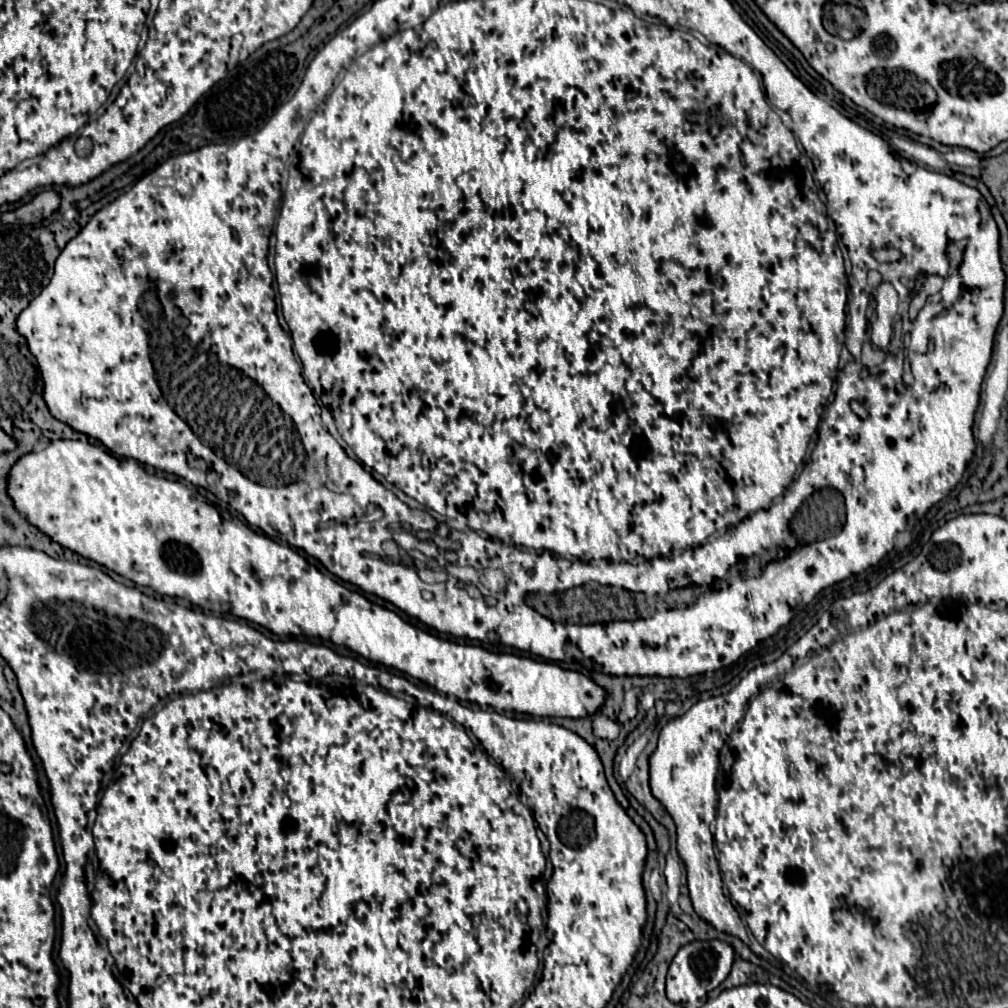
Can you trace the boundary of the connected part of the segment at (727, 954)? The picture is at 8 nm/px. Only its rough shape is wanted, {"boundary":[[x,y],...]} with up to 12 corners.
{"boundary":[[722,940],[690,942],[666,976],[672,1002],[718,988],[734,964]]}

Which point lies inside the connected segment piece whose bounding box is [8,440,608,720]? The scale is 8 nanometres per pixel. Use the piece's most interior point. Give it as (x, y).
(160, 533)

